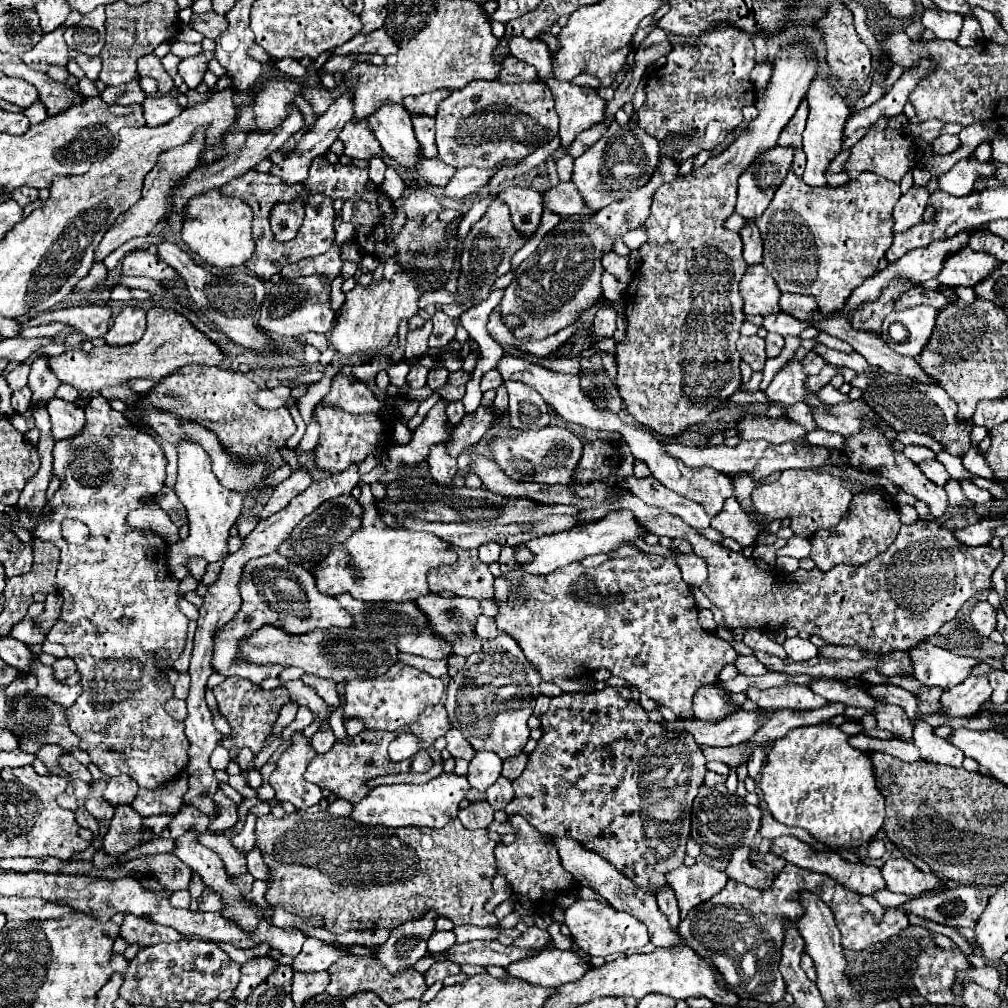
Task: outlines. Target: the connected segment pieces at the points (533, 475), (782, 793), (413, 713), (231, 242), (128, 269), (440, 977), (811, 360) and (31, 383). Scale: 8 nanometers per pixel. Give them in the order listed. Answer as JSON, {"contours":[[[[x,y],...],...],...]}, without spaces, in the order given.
{"contours":[[[[544,427],[538,431],[518,431],[514,439],[492,439],[490,447],[494,449],[496,463],[502,471],[514,481],[532,481],[544,485],[570,485],[572,475],[582,457],[582,441],[562,427]]],[[[830,723],[796,727],[784,739],[774,741],[760,779],[766,809],[778,823],[784,823],[788,827],[802,827],[814,839],[830,845],[832,849],[866,847],[884,823],[884,795],[876,785],[872,761],[868,759],[868,753],[864,755],[862,751],[854,749],[848,739],[850,737],[840,727]]],[[[396,663],[384,675],[376,679],[352,679],[346,683],[346,705],[344,705],[344,719],[360,717],[366,723],[366,729],[384,729],[384,731],[398,731],[414,721],[418,721],[420,713],[426,705],[440,703],[444,695],[442,679],[430,677],[428,673]]],[[[220,189],[206,191],[192,197],[184,207],[184,227],[180,229],[182,241],[192,253],[198,253],[206,263],[226,269],[244,265],[254,253],[252,241],[252,209],[236,197],[226,197]]],[[[136,249],[132,253],[128,253],[122,261],[122,275],[142,275],[142,277],[152,277],[158,279],[164,285],[176,283],[182,277],[176,273],[176,269],[172,269],[170,265],[166,265],[158,255],[150,255],[144,249]]],[[[444,961],[444,963],[434,963],[428,971],[426,971],[426,983],[428,985],[432,985],[432,983],[436,983],[436,981],[444,981],[446,977],[450,977],[450,975],[458,975],[460,973],[460,965],[458,963],[448,963],[448,961]]],[[[808,353],[806,355],[806,359],[804,359],[804,371],[806,371],[806,375],[816,375],[822,367],[824,367],[824,359],[820,357],[820,355],[816,355],[816,353]]],[[[46,359],[34,361],[30,365],[30,379],[28,379],[28,387],[32,389],[30,409],[46,405],[50,399],[54,399],[58,385],[60,381],[56,381],[56,375],[48,371],[48,361]]]]}

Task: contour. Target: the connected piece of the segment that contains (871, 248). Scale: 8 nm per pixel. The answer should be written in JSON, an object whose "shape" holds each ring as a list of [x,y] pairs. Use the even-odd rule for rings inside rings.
{"shape":[[[790,171],[776,191],[770,207],[764,215],[760,215],[760,219],[756,219],[764,241],[762,265],[770,271],[782,293],[812,295],[824,315],[836,313],[844,307],[852,291],[876,273],[878,261],[892,245],[892,209],[898,199],[900,185],[874,173],[862,173],[856,181],[848,181],[842,187],[828,188],[808,187]]]}

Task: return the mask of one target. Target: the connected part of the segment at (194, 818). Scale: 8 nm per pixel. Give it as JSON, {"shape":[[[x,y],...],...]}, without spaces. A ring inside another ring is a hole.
{"shape":[[[182,807],[174,817],[172,821],[166,825],[166,829],[162,831],[162,837],[180,837],[184,835],[184,831],[196,831],[196,833],[206,833],[208,825],[210,825],[210,817],[200,813],[196,807]]]}

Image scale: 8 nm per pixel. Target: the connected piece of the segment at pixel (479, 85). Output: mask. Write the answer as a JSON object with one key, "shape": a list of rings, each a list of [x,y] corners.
{"shape":[[[474,81],[468,87],[454,91],[450,97],[438,103],[436,113],[436,145],[438,157],[462,169],[466,165],[476,165],[480,169],[494,167],[504,159],[524,159],[538,147],[550,143],[558,135],[558,115],[552,103],[552,93],[544,83],[498,83],[498,81]]]}

